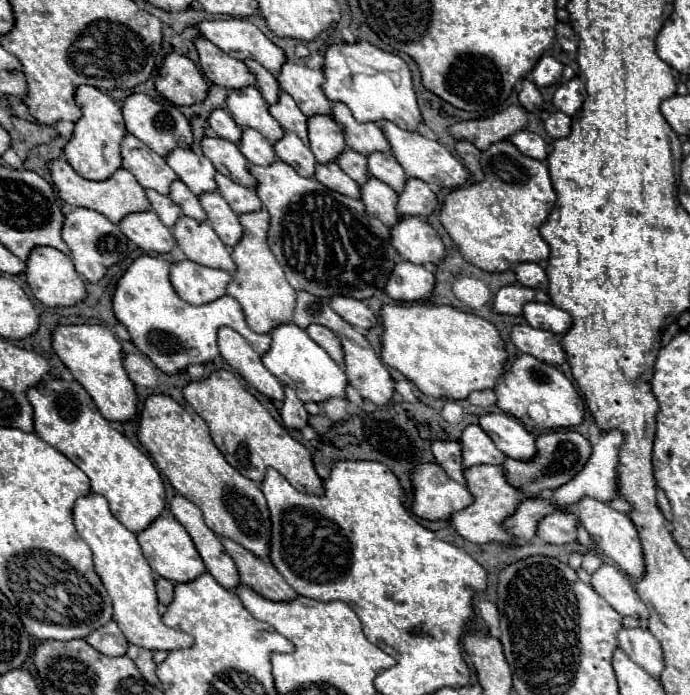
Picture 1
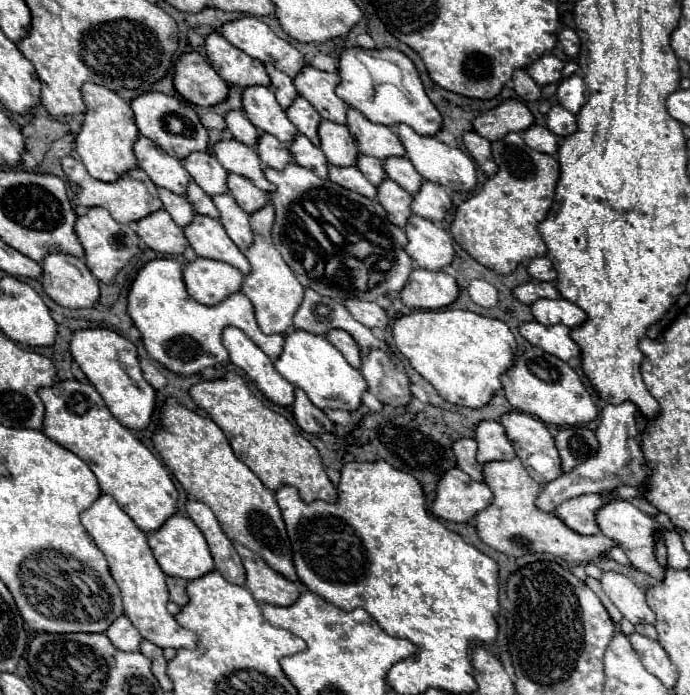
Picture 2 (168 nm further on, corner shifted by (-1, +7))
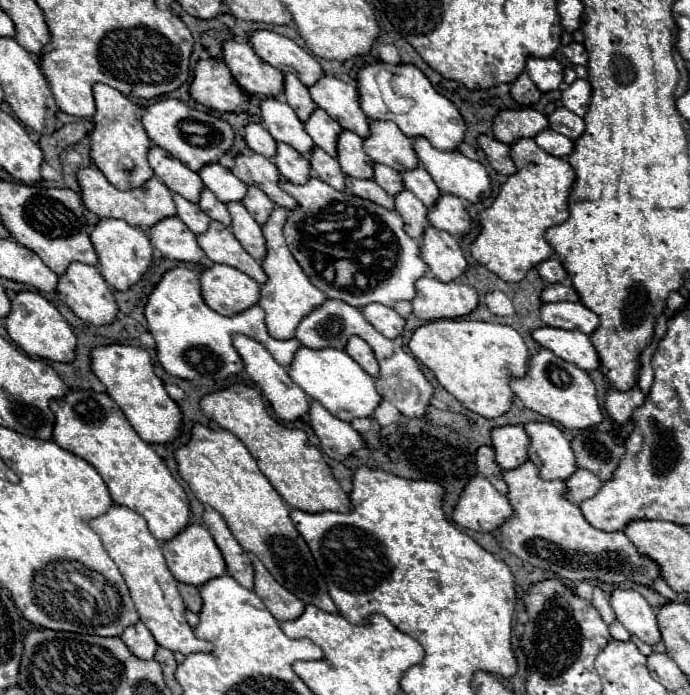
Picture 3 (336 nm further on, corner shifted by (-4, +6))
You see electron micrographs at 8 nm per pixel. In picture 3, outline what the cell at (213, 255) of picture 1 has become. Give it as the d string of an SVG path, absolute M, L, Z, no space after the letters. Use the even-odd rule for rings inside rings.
M210 221L208 231L198 235L198 245L204 249L204 253L210 261L230 265L230 267L250 275L258 283L266 283L268 277L266 277L262 265L244 251L244 247L234 237L230 227L222 225L218 221Z

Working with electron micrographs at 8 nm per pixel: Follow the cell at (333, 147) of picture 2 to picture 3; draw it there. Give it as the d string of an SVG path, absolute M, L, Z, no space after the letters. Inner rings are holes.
M352 131L340 133L338 139L338 163L342 171L356 179L372 179L374 161L362 149L364 139Z

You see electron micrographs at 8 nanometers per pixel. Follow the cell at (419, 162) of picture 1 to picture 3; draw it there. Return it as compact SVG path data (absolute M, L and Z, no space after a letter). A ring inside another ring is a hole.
M418 137L416 139L414 151L416 151L422 167L432 175L434 183L438 185L438 189L442 193L452 193L452 195L462 197L462 199L466 199L470 203L476 203L484 195L488 195L492 191L492 185L490 185L490 177L488 177L486 167L482 163L478 163L478 161L472 161L472 159L464 157L460 151L438 151L424 137Z

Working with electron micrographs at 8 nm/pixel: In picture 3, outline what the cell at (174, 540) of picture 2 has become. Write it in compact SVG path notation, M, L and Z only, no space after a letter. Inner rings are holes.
M188 525L182 533L178 533L174 539L162 543L162 551L164 551L164 559L168 563L168 569L172 571L172 575L180 581L180 583L188 583L188 585L204 585L214 577L224 575L226 569L226 561L222 557L222 551L218 549L218 545L214 543L212 535L208 533L208 529L204 525Z

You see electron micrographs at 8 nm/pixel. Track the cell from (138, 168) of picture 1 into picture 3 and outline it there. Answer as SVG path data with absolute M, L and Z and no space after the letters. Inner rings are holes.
M160 147L150 149L148 163L154 169L156 177L160 177L162 183L170 191L182 195L190 203L200 201L200 193L204 189L204 183L202 183L202 179L200 179L200 175L196 171L188 169L184 163L180 163L176 157L172 157L170 153L166 153Z

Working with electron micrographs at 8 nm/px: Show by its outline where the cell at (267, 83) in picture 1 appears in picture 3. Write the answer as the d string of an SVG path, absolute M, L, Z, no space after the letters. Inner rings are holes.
M284 73L284 95L286 95L286 103L296 111L296 115L304 123L308 121L308 117L318 107L310 97L308 87L302 85L294 73Z

